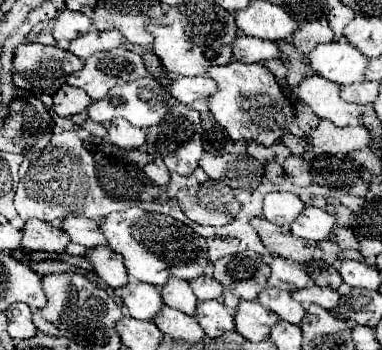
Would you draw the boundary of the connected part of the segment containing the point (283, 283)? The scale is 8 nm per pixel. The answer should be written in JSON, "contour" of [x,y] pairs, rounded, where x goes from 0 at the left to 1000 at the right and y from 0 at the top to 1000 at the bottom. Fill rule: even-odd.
{"contour":[[[720,734],[715,751],[704,751],[704,763],[709,763],[709,780],[699,791],[699,814],[709,814],[709,820],[772,831],[772,826],[804,820],[814,809],[814,791],[804,786],[798,763],[772,746]]]}

